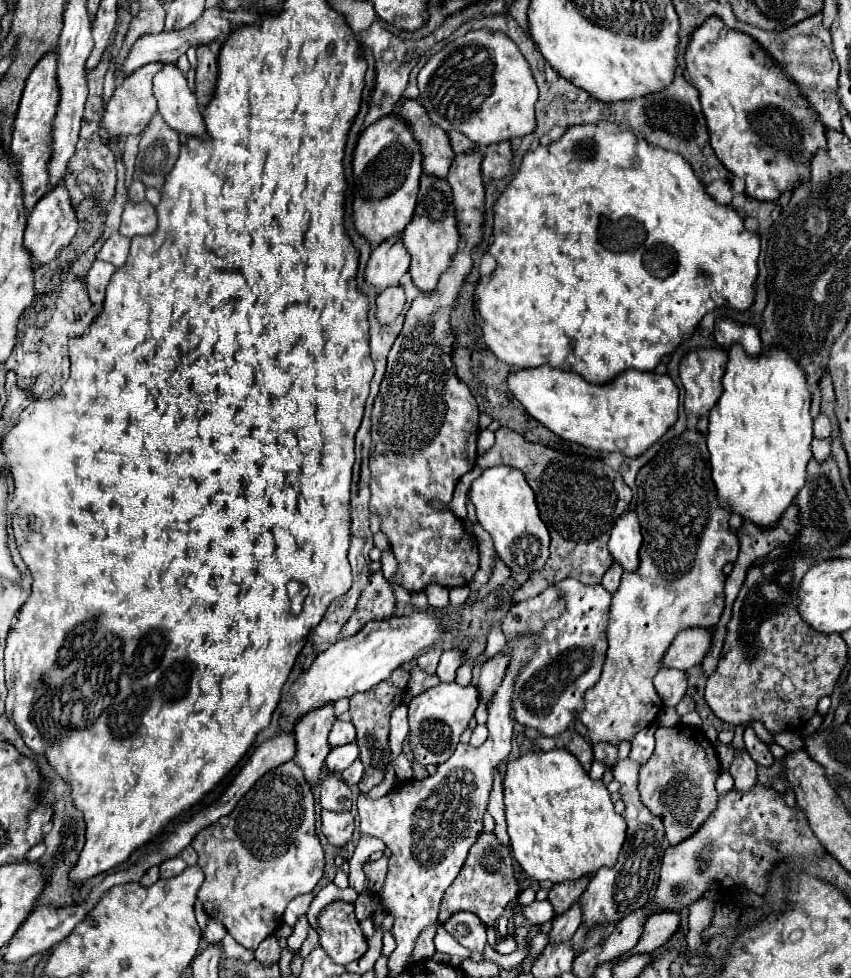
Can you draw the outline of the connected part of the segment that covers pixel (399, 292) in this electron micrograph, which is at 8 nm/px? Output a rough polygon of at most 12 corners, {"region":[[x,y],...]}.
{"region":[[404,289],[376,297],[376,319],[390,325],[404,309]]}

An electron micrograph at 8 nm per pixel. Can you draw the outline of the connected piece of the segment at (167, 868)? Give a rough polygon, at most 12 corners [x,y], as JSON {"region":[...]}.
{"region":[[180,857],[160,865],[160,879],[180,875],[188,865]]}

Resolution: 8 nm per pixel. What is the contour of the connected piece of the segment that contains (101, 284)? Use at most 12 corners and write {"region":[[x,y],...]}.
{"region":[[94,261],[86,275],[92,303],[102,303],[116,267]]}

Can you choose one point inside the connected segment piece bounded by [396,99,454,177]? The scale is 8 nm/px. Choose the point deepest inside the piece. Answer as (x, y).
(437, 154)

